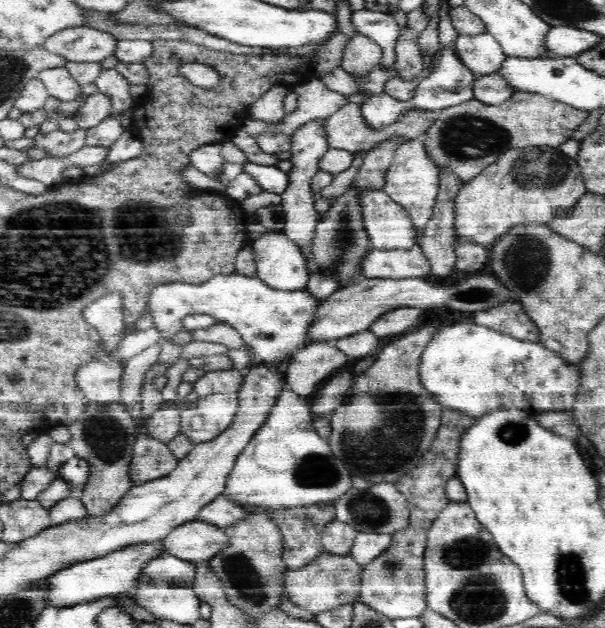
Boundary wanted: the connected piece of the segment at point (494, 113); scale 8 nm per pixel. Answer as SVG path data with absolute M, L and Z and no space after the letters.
M514 92L505 103L484 104L476 99L446 107L437 112L436 121L421 139L428 156L440 173L451 171L462 182L471 182L509 149L528 146L560 147L586 121L589 113L562 101L531 92Z

